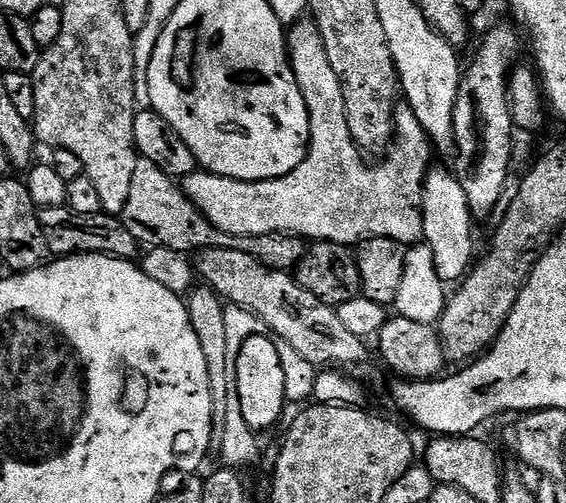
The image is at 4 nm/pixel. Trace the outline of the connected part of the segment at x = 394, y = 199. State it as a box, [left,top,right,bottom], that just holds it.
[181,17,433,245]

